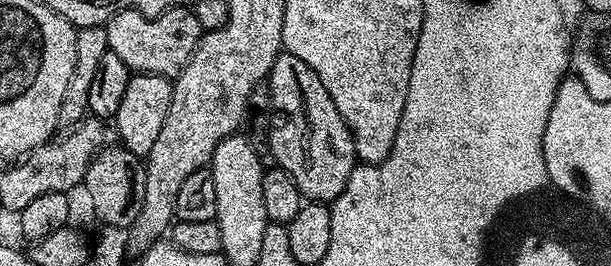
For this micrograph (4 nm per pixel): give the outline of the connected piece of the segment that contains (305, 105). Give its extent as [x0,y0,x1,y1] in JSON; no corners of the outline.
[266,51,358,203]

